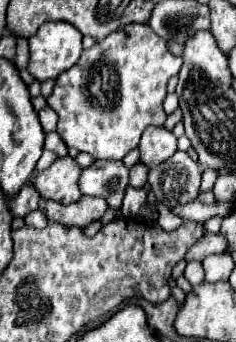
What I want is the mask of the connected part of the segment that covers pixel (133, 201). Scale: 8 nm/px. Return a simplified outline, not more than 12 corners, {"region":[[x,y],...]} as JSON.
{"region":[[127,186],[123,216],[137,216],[147,200],[143,188]]}

